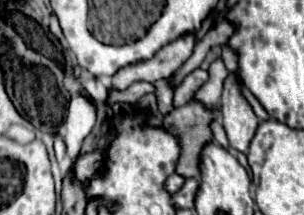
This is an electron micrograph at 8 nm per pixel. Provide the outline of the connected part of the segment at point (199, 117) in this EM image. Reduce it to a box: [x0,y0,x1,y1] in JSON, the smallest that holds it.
[164,101,214,177]

